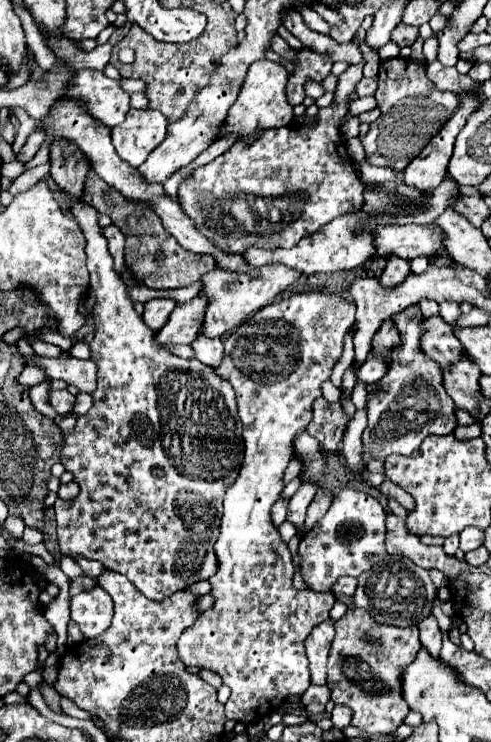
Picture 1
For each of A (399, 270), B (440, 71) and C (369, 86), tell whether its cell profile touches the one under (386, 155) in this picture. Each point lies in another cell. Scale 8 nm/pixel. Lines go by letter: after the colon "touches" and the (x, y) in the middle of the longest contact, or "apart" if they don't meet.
A: apart
B: touches (435, 84)
C: touches (377, 86)

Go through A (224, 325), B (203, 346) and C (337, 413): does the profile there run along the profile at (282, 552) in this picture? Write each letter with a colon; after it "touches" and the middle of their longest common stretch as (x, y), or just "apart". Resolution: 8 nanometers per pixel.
A: touches (255, 313)
B: touches (220, 361)
C: touches (312, 412)

